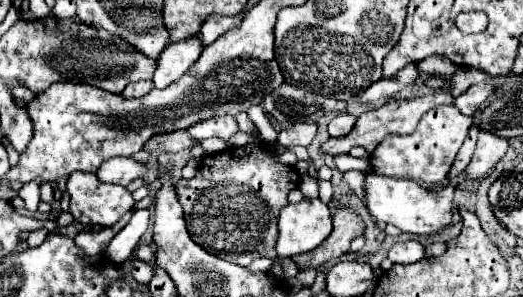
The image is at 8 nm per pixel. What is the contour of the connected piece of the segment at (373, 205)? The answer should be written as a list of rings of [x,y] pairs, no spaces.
[[[465,171],[458,174],[455,178],[448,181],[447,188],[441,192],[431,192],[417,184],[415,180],[407,178],[385,178],[377,174],[369,174],[365,178],[365,188],[367,188],[367,206],[369,212],[385,224],[397,226],[401,232],[411,232],[419,236],[431,236],[437,234],[443,228],[451,226],[453,220],[453,203],[454,203],[454,183],[463,183],[466,180]]]

